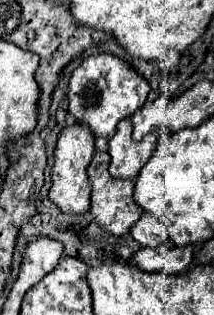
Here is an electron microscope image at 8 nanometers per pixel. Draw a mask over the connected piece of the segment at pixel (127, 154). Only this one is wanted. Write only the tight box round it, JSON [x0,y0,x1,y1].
[109,118,157,180]

